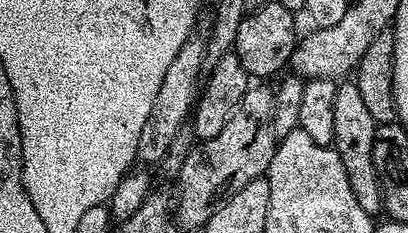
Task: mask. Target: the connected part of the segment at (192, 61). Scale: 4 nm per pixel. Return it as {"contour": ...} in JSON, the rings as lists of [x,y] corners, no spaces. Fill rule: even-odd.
{"contour":[[[189,38],[182,46],[182,50],[178,50],[178,58],[170,62],[170,70],[166,70],[166,78],[162,78],[162,87],[158,89],[154,107],[150,109],[150,118],[146,118],[146,126],[142,126],[142,138],[138,138],[136,159],[145,165],[152,166],[155,160],[156,163],[163,161],[176,135],[189,123],[194,103],[198,98],[198,81],[202,76],[206,51],[205,41],[196,39]],[[196,79],[198,79],[197,84]]]}

